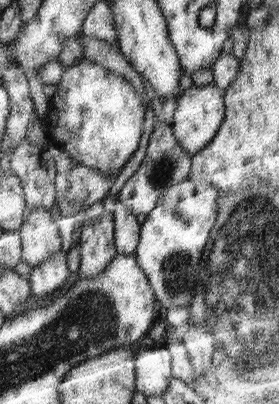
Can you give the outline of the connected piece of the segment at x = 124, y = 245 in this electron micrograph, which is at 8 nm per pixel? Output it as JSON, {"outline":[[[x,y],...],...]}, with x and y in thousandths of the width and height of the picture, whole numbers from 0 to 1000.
{"outline":[[[430,498],[412,502],[409,535],[423,626],[484,629],[502,606],[509,554],[487,532],[466,527],[466,515]]]}

